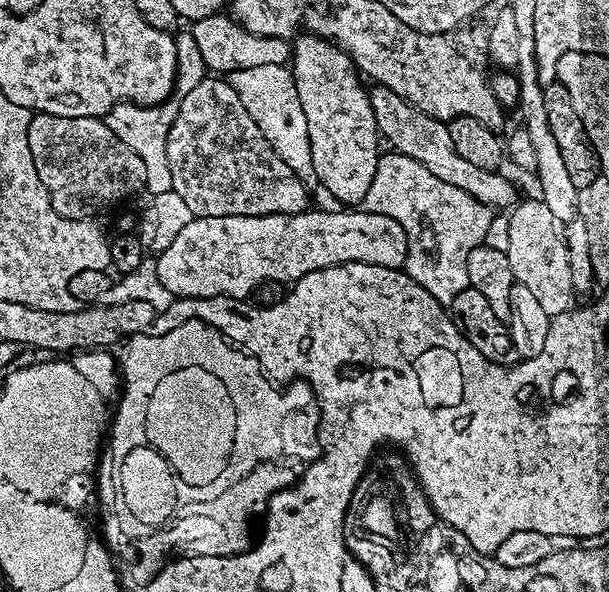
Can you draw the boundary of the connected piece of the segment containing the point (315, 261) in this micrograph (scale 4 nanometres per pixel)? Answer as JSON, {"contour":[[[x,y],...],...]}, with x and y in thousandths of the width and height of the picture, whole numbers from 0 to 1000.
{"contour":[[[601,351],[514,353],[489,361],[320,365],[256,431],[255,439],[264,444],[259,470],[291,503],[371,497],[396,507],[411,498],[415,483],[440,470],[468,480],[512,456],[563,443],[601,443],[644,456],[663,451],[668,389],[657,373]]]}

